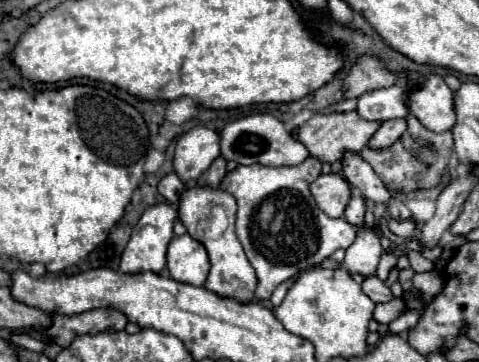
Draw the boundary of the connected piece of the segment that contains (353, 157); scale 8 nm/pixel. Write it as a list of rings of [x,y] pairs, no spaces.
[[[346,153],[344,159],[342,159],[342,165],[344,165],[344,175],[346,175],[348,183],[358,187],[368,201],[384,203],[384,205],[394,205],[400,211],[400,217],[398,217],[400,221],[414,221],[410,209],[402,201],[398,201],[398,199],[394,199],[390,195],[390,191],[384,187],[380,177],[372,171],[372,167],[360,155]]]

